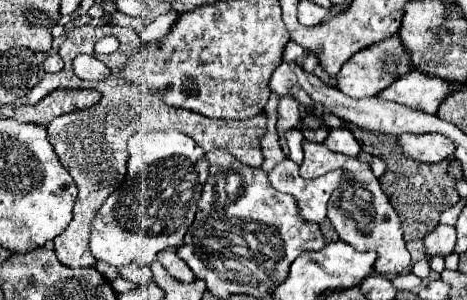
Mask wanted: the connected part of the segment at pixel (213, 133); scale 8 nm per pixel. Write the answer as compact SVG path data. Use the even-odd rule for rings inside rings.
M83 26L83 28L73 28L67 32L67 38L59 46L59 56L65 62L65 68L57 74L45 74L41 82L31 90L27 104L39 102L45 94L51 90L64 89L87 89L97 88L101 92L101 104L109 104L109 116L101 118L85 118L85 122L69 122L69 136L61 136L61 148L55 148L61 166L71 174L79 188L79 196L73 208L73 220L71 224L61 232L61 236L55 238L55 254L59 260L63 260L65 266L71 268L83 268L83 266L93 266L91 262L97 262L91 252L89 252L89 226L91 218L103 202L107 200L109 194L113 194L123 178L126 176L126 165L128 160L127 142L137 130L167 130L175 128L187 136L191 136L205 152L211 148L227 150L231 152L237 160L241 160L247 166L261 166L263 164L263 154L261 154L261 136L265 132L265 112L259 112L257 116L249 120L225 120L225 118L207 118L203 114L191 112L191 110L181 110L173 106L165 106L161 94L141 90L141 86L127 84L123 78L119 78L119 64L127 64L131 54L139 50L139 36L133 28L123 28L123 26ZM103 36L115 36L119 40L119 48L111 54L97 54L93 50L95 42L101 40ZM77 54L93 54L101 62L107 64L111 70L111 76L101 82L89 82L81 80L73 72L73 58Z

